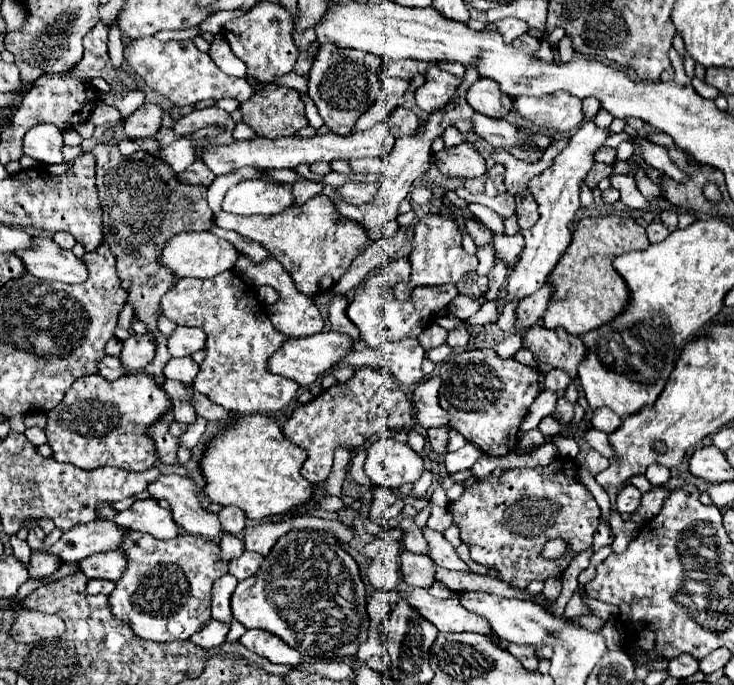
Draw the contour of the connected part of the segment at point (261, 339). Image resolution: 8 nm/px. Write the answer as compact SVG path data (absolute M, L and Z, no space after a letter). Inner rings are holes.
M220 275L214 279L180 279L168 293L164 293L160 301L162 309L158 317L168 317L176 325L186 327L200 327L206 331L206 359L200 363L200 373L196 375L192 387L206 395L212 403L222 405L224 409L236 413L236 415L256 415L256 413L274 413L284 407L296 397L296 391L300 385L296 381L284 379L282 375L274 375L268 371L268 359L284 345L288 339L284 333L280 333L268 319L264 307L258 303L254 293L244 293L244 283L236 279L236 275Z

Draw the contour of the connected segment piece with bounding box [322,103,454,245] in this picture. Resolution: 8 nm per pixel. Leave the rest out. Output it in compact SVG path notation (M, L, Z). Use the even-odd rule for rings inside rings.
M454 103L448 105L448 109L444 109L442 115L440 115L440 113L432 113L432 115L428 117L428 121L426 121L426 127L424 127L424 133L422 133L422 135L396 139L394 149L392 149L390 155L386 157L386 167L384 167L384 171L382 171L382 187L380 187L380 191L378 191L378 197L376 197L372 203L354 207L354 205L350 205L350 203L346 203L346 201L340 199L340 195L336 193L336 187L330 187L330 185L324 187L322 193L324 193L326 197L330 197L330 199L336 203L336 209L340 211L340 215L344 215L344 217L348 217L348 219L352 219L352 221L360 221L360 225L368 227L368 237L370 237L370 243L368 243L368 245L372 245L374 241L378 241L378 239L382 237L384 225L386 225L388 221L392 221L394 217L398 217L398 203L410 193L412 183L428 171L428 167L430 167L430 143L432 143L436 137L440 137L446 127L450 127L450 125L454 123L452 113L448 113L450 109L454 109Z

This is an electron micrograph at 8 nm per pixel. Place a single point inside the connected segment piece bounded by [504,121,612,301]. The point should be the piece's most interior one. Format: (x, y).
(557, 191)

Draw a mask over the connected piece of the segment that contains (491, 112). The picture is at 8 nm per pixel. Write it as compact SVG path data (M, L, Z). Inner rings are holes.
M478 79L466 93L470 107L486 117L502 119L512 109L512 97L500 93L496 81L492 79Z

